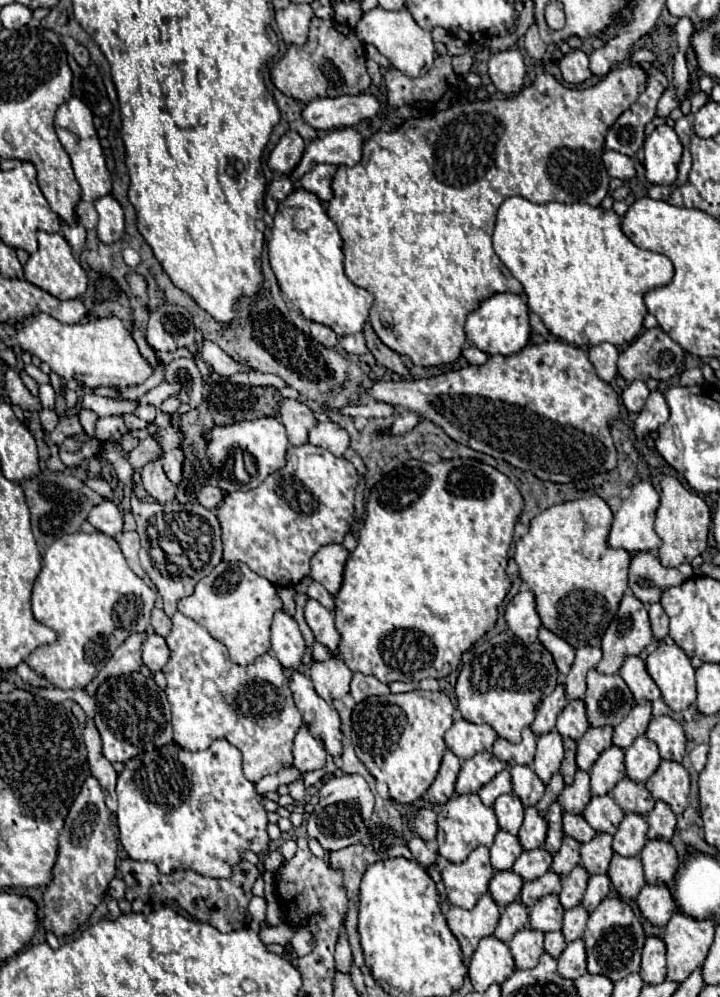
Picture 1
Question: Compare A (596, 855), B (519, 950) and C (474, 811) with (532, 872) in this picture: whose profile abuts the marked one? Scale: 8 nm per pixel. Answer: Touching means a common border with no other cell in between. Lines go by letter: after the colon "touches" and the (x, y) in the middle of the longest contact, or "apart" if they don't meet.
A: apart
B: apart
C: apart

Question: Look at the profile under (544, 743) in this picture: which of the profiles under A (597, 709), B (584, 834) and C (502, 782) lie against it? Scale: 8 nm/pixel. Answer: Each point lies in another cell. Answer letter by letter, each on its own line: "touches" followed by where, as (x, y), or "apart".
A: apart
B: apart
C: apart

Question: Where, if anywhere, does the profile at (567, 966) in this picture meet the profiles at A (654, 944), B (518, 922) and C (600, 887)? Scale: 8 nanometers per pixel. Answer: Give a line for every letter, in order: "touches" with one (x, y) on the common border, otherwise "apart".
A: apart
B: apart
C: apart

